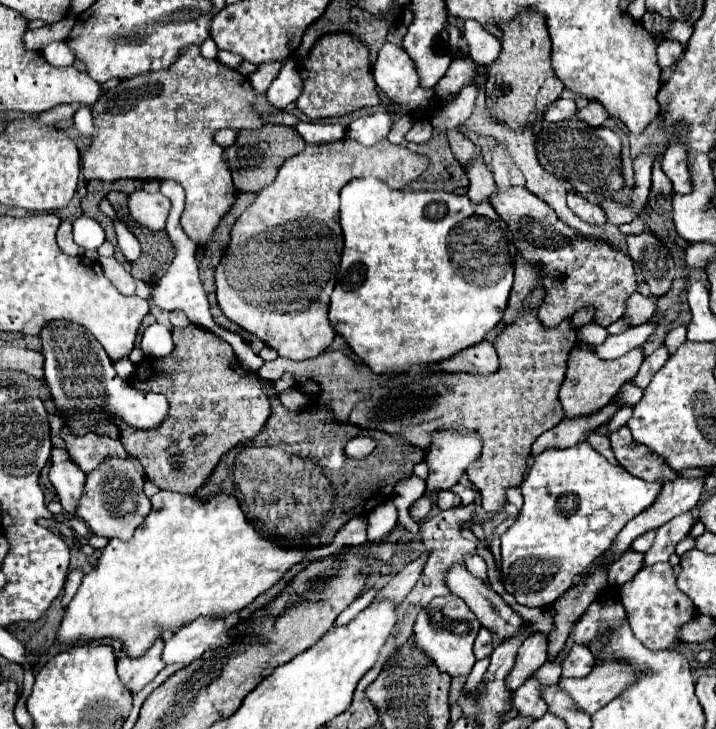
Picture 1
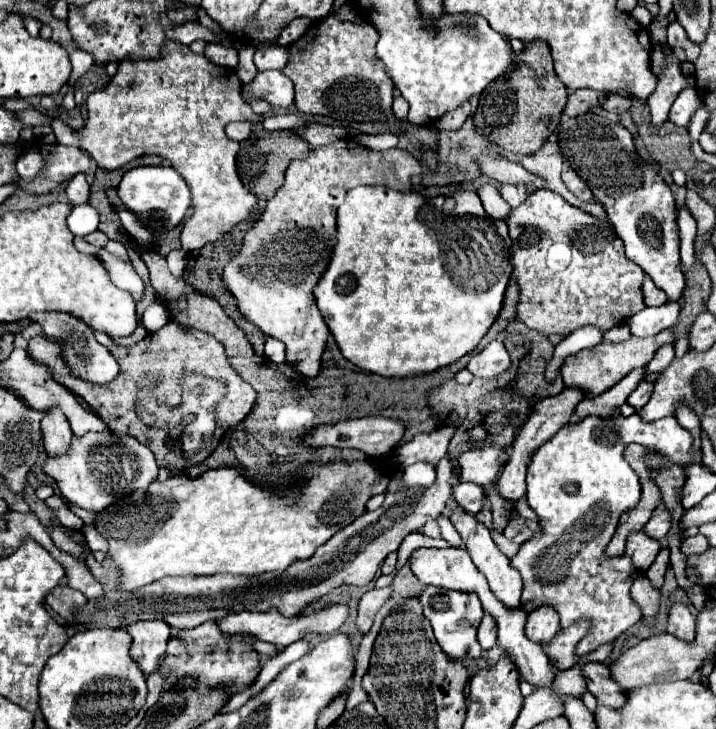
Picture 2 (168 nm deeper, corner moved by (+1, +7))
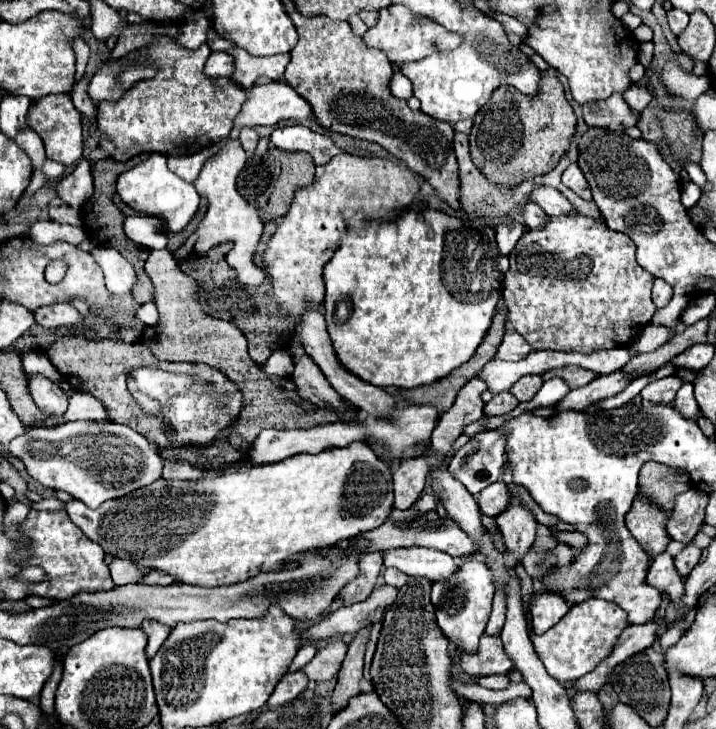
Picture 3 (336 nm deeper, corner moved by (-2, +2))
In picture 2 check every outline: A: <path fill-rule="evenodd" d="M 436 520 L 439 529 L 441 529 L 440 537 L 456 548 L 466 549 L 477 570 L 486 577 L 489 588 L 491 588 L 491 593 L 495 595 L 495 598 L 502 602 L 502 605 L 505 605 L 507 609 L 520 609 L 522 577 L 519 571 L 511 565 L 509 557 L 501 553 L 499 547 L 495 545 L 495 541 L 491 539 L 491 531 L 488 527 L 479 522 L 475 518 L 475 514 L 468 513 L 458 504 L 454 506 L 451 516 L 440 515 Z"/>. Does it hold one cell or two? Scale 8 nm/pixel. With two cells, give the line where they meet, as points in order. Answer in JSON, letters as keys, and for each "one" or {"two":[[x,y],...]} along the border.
{"A":{"two":[[448,517],[462,541],[462,547]]}}

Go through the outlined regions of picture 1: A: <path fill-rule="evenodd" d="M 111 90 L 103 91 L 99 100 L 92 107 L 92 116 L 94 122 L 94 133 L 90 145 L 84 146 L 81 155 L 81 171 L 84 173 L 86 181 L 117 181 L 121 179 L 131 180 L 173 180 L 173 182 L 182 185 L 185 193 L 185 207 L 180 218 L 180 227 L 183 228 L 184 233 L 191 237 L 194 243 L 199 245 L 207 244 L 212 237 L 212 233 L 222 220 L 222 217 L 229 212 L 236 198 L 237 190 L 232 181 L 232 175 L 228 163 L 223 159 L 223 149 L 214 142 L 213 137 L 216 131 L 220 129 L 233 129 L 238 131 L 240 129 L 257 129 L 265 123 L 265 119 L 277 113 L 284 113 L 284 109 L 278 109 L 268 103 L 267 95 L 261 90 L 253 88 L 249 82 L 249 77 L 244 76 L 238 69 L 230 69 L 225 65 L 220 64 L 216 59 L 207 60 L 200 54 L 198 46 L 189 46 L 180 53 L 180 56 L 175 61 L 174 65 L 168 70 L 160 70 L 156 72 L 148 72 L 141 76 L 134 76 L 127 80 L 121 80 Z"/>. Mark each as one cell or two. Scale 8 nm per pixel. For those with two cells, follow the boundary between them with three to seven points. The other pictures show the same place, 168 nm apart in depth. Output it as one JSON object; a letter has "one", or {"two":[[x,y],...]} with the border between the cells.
{"A":"one"}

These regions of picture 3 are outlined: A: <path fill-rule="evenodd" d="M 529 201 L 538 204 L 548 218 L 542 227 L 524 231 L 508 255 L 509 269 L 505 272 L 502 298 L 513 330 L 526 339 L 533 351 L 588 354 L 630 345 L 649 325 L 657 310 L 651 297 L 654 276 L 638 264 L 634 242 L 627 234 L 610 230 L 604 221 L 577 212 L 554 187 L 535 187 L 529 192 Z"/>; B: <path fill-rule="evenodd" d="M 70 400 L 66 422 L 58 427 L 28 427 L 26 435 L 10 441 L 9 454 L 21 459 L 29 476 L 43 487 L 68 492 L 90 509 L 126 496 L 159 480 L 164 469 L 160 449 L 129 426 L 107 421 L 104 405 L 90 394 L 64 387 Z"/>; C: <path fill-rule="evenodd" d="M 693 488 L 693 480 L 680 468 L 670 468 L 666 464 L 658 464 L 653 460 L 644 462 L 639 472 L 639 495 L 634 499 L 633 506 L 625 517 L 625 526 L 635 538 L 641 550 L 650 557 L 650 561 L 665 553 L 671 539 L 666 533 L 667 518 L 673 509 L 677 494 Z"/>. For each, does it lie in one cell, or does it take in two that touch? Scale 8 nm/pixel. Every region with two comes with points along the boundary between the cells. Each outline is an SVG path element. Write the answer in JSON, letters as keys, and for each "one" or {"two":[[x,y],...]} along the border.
{"A":{"two":[[576,211],[550,215],[548,217]]},"B":{"two":[[78,421],[80,419],[106,421]]},"C":{"two":[[639,495],[641,494],[648,501],[653,502],[660,509],[668,513]]}}

